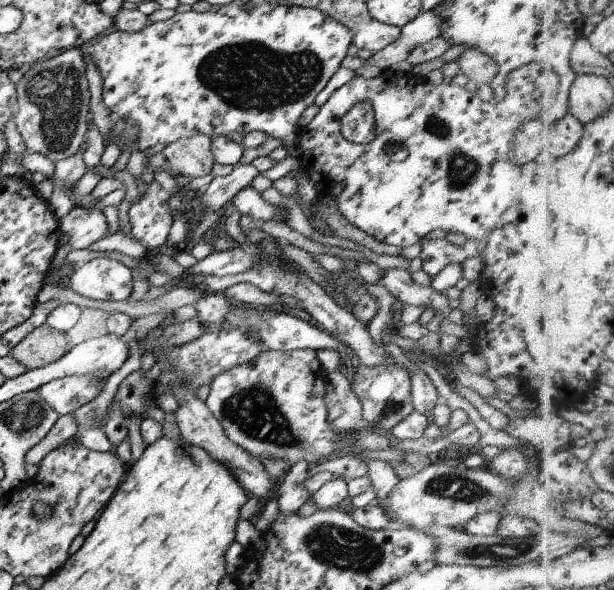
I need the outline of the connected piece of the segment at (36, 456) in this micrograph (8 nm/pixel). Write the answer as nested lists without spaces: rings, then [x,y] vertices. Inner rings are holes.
[[[73,413],[59,416],[51,429],[40,439],[34,447],[26,451],[24,461],[28,465],[36,465],[54,449],[70,442],[78,429],[78,423],[74,420]]]

